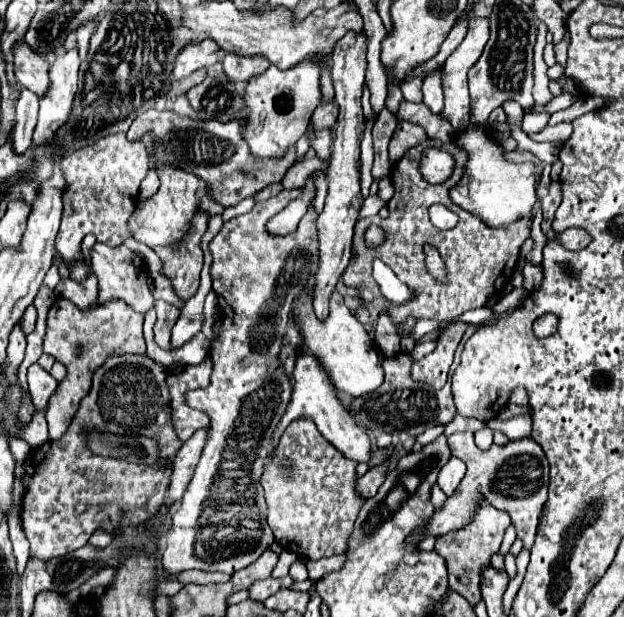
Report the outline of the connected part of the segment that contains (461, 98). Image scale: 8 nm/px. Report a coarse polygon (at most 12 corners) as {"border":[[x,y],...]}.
{"border":[[488,18],[468,34],[442,66],[444,110],[456,132],[470,121],[468,70],[488,42]]}

